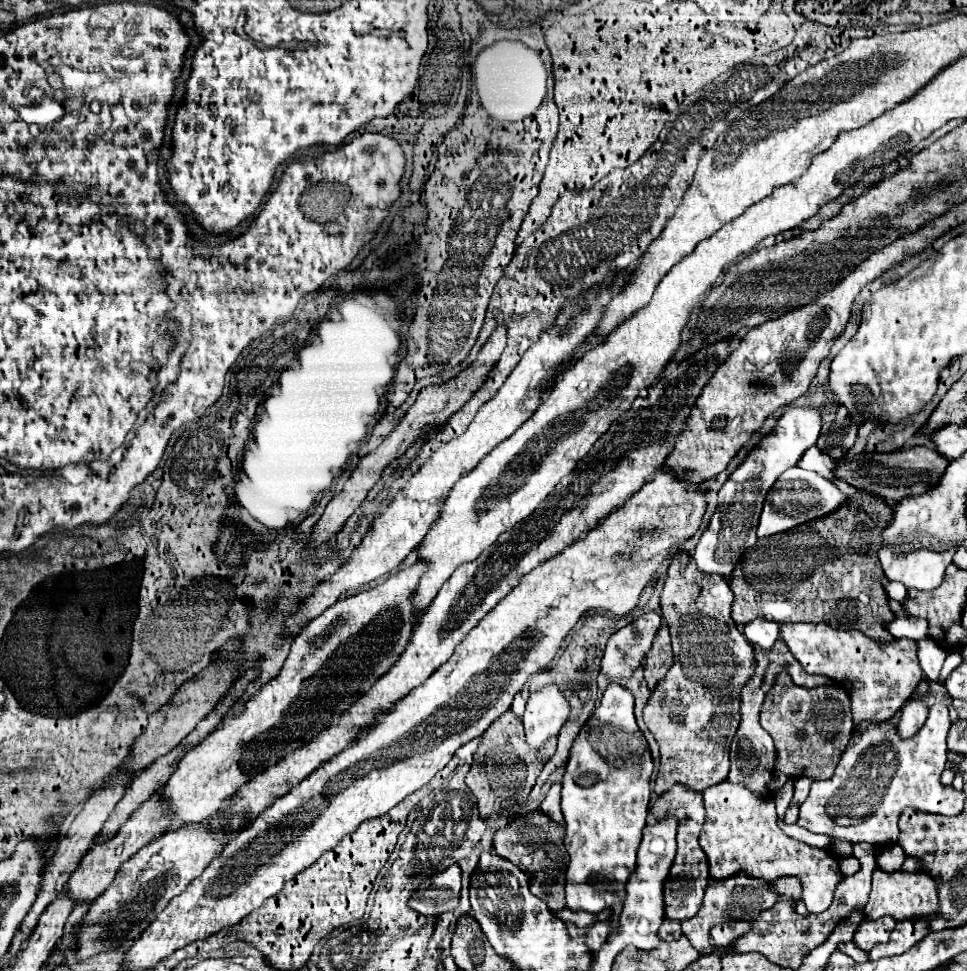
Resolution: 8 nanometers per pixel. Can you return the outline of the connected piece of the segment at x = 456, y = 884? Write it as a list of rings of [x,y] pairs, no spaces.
[[[459,864],[449,866],[447,870],[433,876],[429,888],[419,888],[409,906],[425,916],[439,916],[457,908],[461,898],[461,868]]]

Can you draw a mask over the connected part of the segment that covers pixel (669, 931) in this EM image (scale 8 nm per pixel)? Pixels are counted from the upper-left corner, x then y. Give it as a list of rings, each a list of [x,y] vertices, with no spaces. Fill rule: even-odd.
[[[665,920],[663,926],[659,928],[659,936],[663,940],[677,940],[681,936],[681,926],[679,920]]]

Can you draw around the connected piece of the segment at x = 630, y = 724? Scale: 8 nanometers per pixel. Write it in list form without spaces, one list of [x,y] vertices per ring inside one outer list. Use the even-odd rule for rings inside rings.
[[[609,684],[609,688],[603,694],[601,706],[585,722],[585,726],[573,742],[567,772],[563,778],[561,808],[565,816],[565,848],[569,852],[565,886],[567,908],[599,914],[601,910],[611,908],[611,904],[625,900],[625,886],[629,882],[629,876],[637,868],[637,848],[641,844],[643,828],[647,824],[651,774],[653,758],[649,744],[633,716],[633,696],[621,686]]]

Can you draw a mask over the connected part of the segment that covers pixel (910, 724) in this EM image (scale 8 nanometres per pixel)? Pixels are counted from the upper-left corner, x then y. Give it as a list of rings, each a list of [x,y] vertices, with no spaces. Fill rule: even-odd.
[[[909,700],[905,706],[903,706],[903,716],[901,716],[901,722],[897,726],[897,734],[905,740],[909,736],[915,736],[921,726],[925,724],[927,720],[927,706],[919,700]]]

